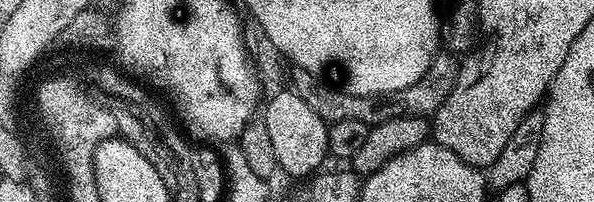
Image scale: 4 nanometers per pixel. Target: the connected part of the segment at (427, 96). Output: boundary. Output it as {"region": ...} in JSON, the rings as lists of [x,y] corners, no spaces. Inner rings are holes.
{"region":[[[439,51],[435,53],[428,71],[424,71],[422,78],[412,83],[412,87],[404,87],[404,91],[387,93],[381,97],[346,93],[342,89],[316,79],[312,71],[304,71],[304,67],[299,65],[289,70],[288,77],[289,80],[290,77],[294,80],[292,88],[300,95],[300,99],[304,99],[304,103],[308,103],[308,107],[312,107],[312,111],[316,111],[316,115],[320,115],[328,123],[340,119],[360,119],[360,123],[371,126],[384,123],[393,117],[433,118],[438,108],[444,103],[444,99],[452,95],[452,87],[456,87],[459,64],[459,58],[455,54]]]}

